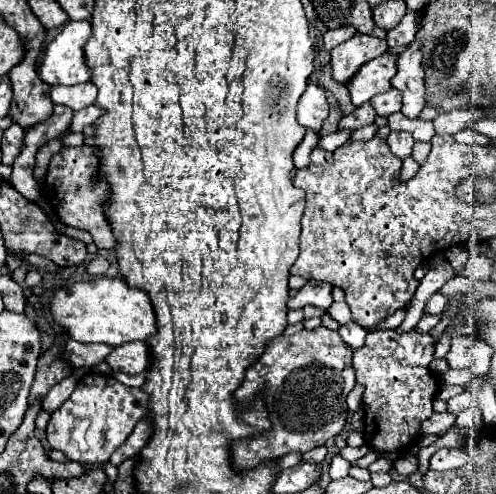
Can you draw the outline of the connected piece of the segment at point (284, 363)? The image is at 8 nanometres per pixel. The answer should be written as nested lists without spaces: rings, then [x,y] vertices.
[[[324,325],[314,331],[300,331],[292,337],[274,337],[266,343],[264,353],[248,369],[242,387],[236,397],[244,407],[262,393],[264,401],[274,411],[274,429],[250,439],[232,443],[232,463],[236,469],[252,469],[262,461],[284,457],[292,451],[310,451],[324,445],[330,437],[336,437],[348,417],[346,397],[354,389],[356,377],[352,367],[352,349],[340,339],[336,331]]]

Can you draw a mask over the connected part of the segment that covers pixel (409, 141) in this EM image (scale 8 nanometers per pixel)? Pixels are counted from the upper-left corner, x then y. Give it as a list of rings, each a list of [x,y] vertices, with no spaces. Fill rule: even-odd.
[[[392,131],[388,137],[386,137],[390,149],[394,151],[396,157],[400,159],[406,159],[412,155],[412,147],[414,147],[414,139],[408,131]]]

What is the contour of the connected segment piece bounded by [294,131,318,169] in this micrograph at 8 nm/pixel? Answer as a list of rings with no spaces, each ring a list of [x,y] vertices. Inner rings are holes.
[[[308,131],[306,137],[304,137],[304,141],[298,145],[298,151],[294,151],[294,165],[298,169],[306,167],[310,163],[310,153],[312,153],[312,149],[314,149],[316,143],[318,143],[318,137],[312,131]]]

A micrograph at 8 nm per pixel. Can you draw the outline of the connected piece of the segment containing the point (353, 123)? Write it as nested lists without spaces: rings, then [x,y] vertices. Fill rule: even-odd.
[[[364,103],[364,105],[356,107],[354,113],[342,117],[338,129],[350,129],[350,131],[354,131],[354,129],[360,129],[360,127],[366,127],[366,125],[374,123],[376,117],[378,117],[378,115],[376,115],[376,111],[372,109],[372,105],[370,105],[370,103]]]

